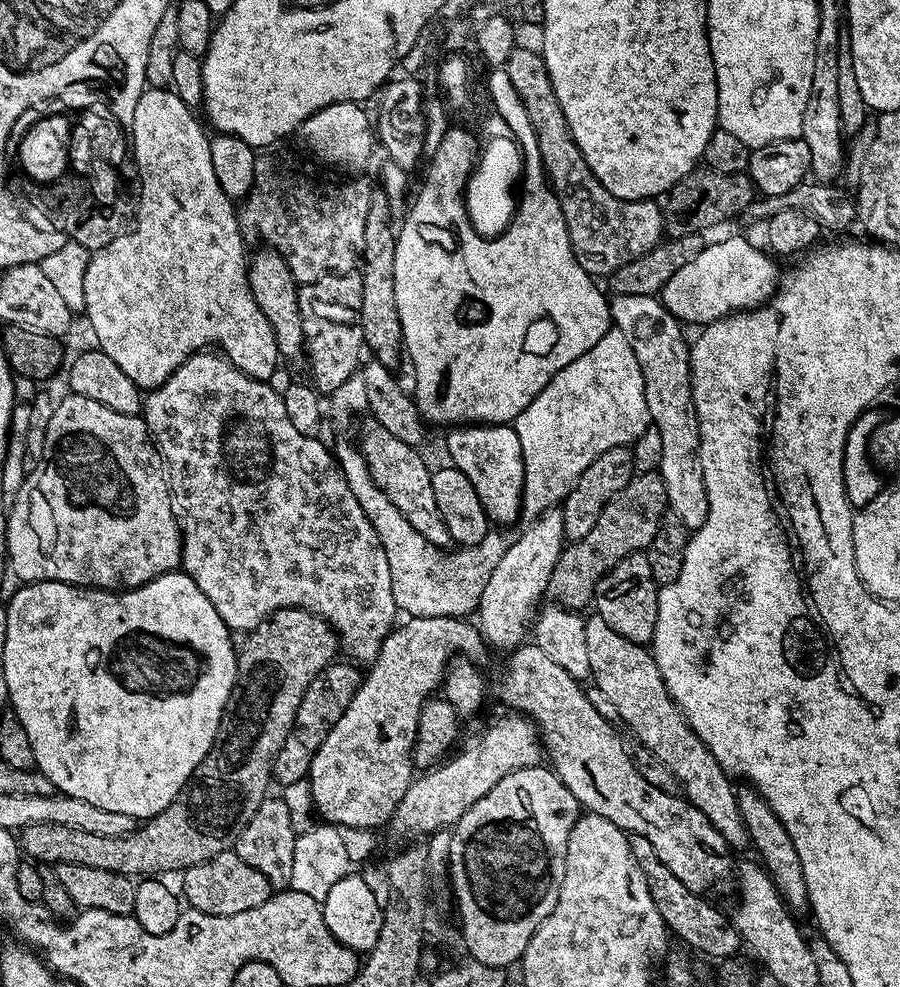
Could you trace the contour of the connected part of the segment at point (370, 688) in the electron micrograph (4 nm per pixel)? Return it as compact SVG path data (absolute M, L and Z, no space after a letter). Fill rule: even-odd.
M414 616L405 621L404 625L401 623L393 627L384 639L378 658L363 673L360 689L355 692L354 698L350 698L350 706L344 708L342 718L334 722L330 734L326 734L322 746L318 746L318 754L314 754L306 779L315 811L319 815L321 812L329 825L380 830L383 824L385 827L391 821L398 802L402 802L402 794L406 794L414 779L412 751L416 745L422 706L433 699L435 692L432 691L443 685L444 673L454 658L461 656L476 662L486 652L486 641L479 627L467 619L458 616Z

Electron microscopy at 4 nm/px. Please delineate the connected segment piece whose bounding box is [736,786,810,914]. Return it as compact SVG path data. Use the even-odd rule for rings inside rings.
M740 786L736 788L736 801L738 802L738 814L742 814L742 822L746 822L749 845L760 857L759 863L774 882L778 894L793 913L807 913L810 908L810 897L806 888L806 874L802 874L802 861L798 859L798 850L794 850L792 836L786 834L786 826L774 814L767 796L763 796L757 788Z

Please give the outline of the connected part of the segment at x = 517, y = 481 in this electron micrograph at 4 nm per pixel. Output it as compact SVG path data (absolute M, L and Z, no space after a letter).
M470 424L456 426L448 436L448 456L451 467L462 470L466 478L470 478L470 486L478 490L478 498L488 509L488 519L493 525L504 526L512 520L512 516L519 517L522 509L522 494L524 493L524 463L522 462L522 442L518 442L515 427L507 424Z

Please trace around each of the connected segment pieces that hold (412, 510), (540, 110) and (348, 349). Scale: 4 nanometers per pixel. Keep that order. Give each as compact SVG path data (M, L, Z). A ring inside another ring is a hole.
M368 422L365 426L358 447L378 490L382 490L382 494L402 510L406 522L410 522L426 542L447 549L452 544L450 530L446 530L446 522L442 522L442 513L438 511L438 502L434 499L433 469L428 468L427 462L420 457L421 449L394 438L390 430L382 430L382 426L375 422Z
M518 46L510 54L506 70L510 74L510 82L514 82L514 90L518 90L518 98L522 98L522 106L526 106L526 114L530 114L532 119L532 125L536 131L536 137L538 138L538 150L540 151L540 157L544 163L544 172L548 175L548 182L551 184L554 194L558 198L558 202L562 206L562 214L566 218L566 230L570 234L570 246L572 247L573 254L576 255L576 266L582 270L586 270L594 278L608 278L612 275L614 270L624 268L630 262L634 262L638 258L642 258L642 254L646 254L650 250L654 250L665 239L664 236L664 216L660 213L660 208L655 199L650 200L623 200L618 198L614 194L610 194L610 190L606 190L606 186L602 186L602 182L594 174L594 170L590 170L590 166L586 166L586 158L582 154L582 150L578 150L578 146L574 142L574 138L570 134L570 126L566 122L566 114L562 114L562 106L558 106L558 98L554 94L554 86L550 82L550 74L546 70L546 62L543 55L539 51L536 52L532 48L524 48L524 46Z
M329 274L309 284L299 285L299 290L298 310L302 318L306 365L312 375L310 383L317 392L331 394L342 386L342 382L357 375L362 364L360 355L366 352L358 280L352 274ZM336 296L348 296L348 304L343 304Z

